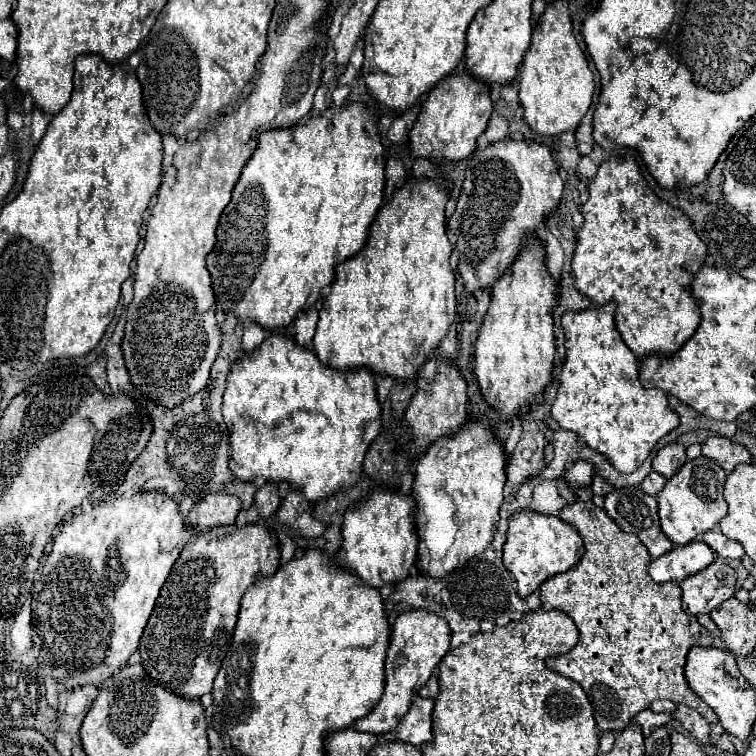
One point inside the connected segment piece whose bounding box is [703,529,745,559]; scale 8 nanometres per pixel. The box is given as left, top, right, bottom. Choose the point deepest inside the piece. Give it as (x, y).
(724, 547)

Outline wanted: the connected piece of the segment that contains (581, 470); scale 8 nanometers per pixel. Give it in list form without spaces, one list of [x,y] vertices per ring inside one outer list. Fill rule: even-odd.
[[[575,461],[573,467],[565,473],[565,479],[571,487],[587,487],[593,477],[593,463],[587,461]]]

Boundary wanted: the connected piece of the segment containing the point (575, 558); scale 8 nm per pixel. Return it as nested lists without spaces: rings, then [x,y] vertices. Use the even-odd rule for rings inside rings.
[[[521,511],[509,519],[507,541],[503,547],[503,565],[515,573],[517,593],[527,597],[539,589],[543,581],[557,573],[565,573],[579,563],[583,557],[583,541],[577,531],[563,523],[555,515],[543,515],[535,511]]]

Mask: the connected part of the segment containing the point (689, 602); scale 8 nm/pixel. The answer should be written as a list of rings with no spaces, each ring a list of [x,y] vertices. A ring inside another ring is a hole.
[[[717,559],[707,571],[699,571],[699,575],[691,575],[691,579],[681,583],[683,609],[691,615],[711,613],[725,599],[735,595],[735,583],[735,569]]]

